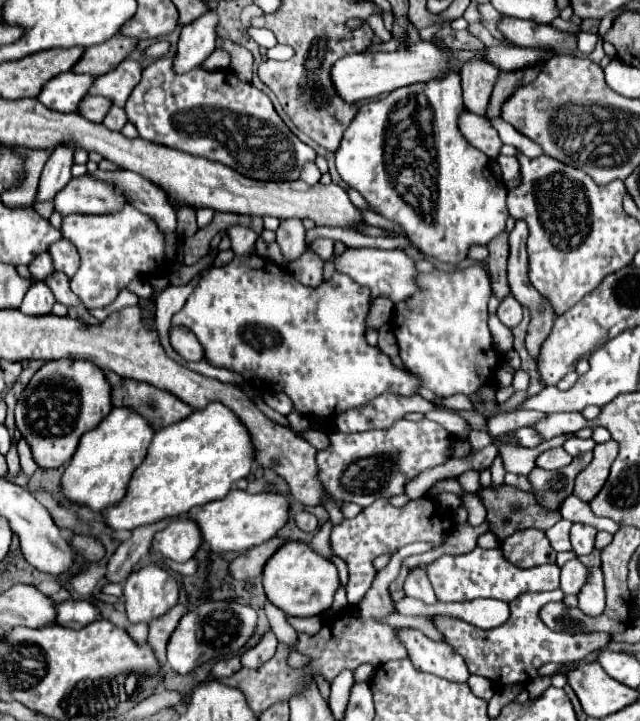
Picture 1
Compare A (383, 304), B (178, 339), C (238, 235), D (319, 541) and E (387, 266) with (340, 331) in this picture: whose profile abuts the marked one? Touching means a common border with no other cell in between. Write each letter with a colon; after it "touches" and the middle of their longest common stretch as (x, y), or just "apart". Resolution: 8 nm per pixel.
A: touches (366, 314)
B: touches (198, 340)
C: touches (243, 254)
D: apart
E: touches (356, 282)

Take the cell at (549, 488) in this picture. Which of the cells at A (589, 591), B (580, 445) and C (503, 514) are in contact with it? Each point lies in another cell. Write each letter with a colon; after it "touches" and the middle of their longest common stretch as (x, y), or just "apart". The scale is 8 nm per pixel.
A: apart
B: touches (582, 452)
C: touches (542, 506)

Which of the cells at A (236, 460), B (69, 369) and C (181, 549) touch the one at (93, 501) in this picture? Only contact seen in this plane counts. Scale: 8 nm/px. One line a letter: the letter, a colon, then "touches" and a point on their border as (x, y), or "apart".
A: touches (132, 474)
B: touches (85, 432)
C: apart

